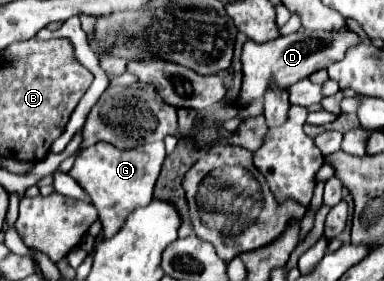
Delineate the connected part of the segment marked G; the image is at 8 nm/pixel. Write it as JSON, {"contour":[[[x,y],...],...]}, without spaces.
{"contour":[[[98,142],[76,156],[76,162],[68,174],[88,192],[94,208],[98,210],[104,228],[104,238],[114,236],[114,230],[118,230],[118,222],[122,222],[122,218],[126,218],[130,210],[152,202],[152,190],[160,174],[162,162],[164,142],[150,143],[150,150],[148,148],[146,154],[138,150],[120,150],[110,144]]]}

